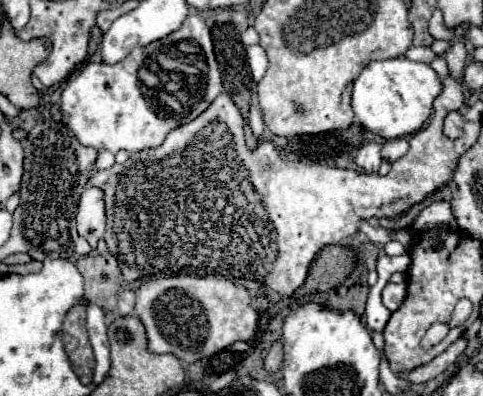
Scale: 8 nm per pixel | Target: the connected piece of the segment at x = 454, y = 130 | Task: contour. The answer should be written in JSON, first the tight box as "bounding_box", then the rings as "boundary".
{"bounding_box":[444,112,466,140],"boundary":[[[450,112],[444,120],[444,134],[450,138],[450,140],[456,140],[464,134],[464,122],[466,122],[466,116],[460,114],[460,112]]]}

